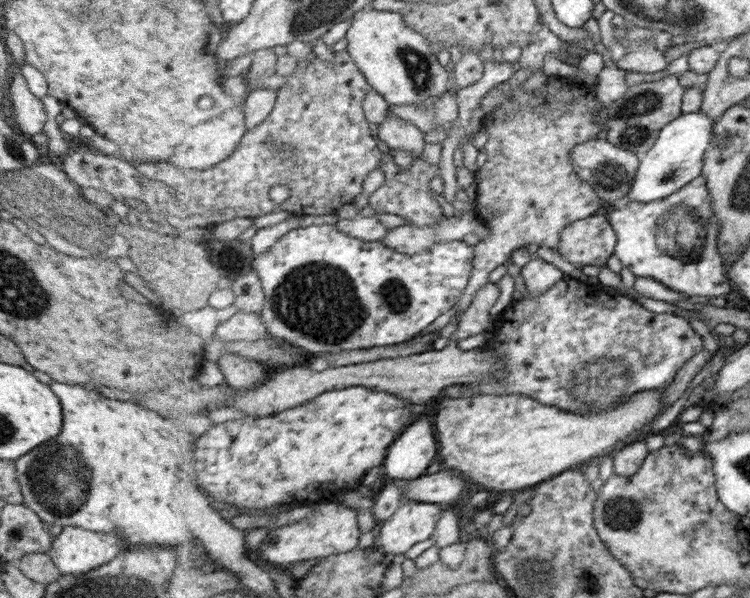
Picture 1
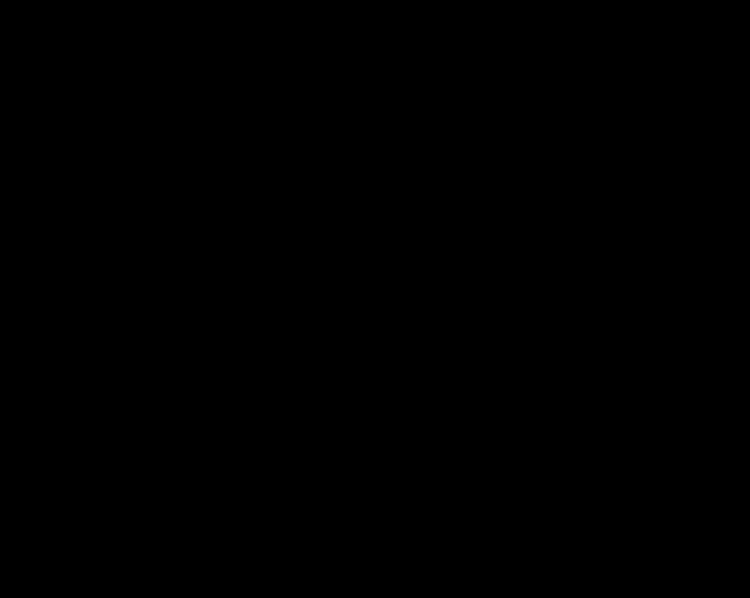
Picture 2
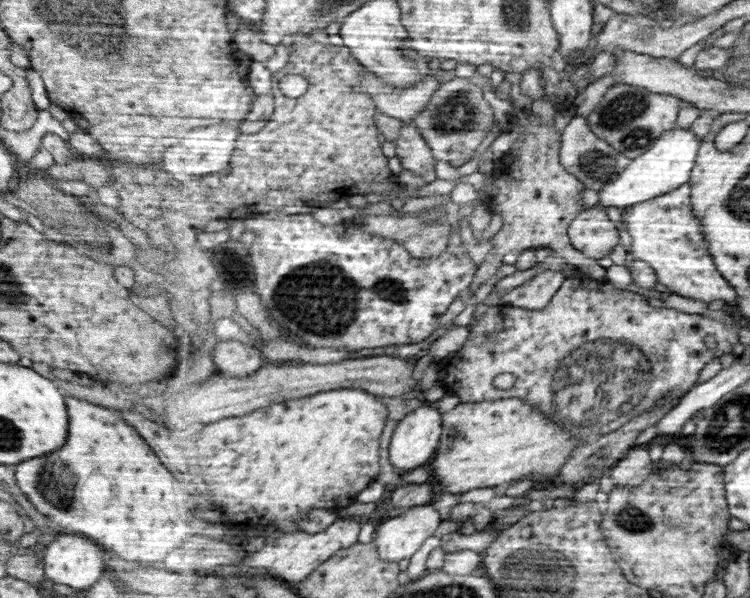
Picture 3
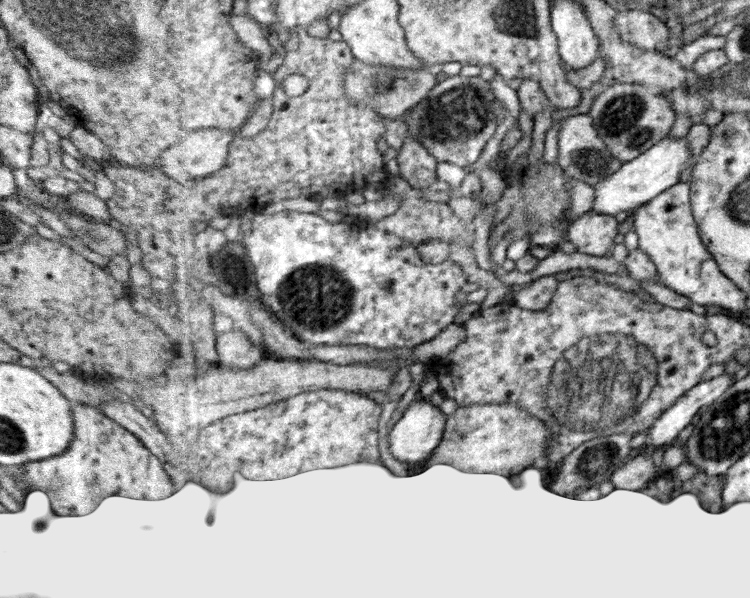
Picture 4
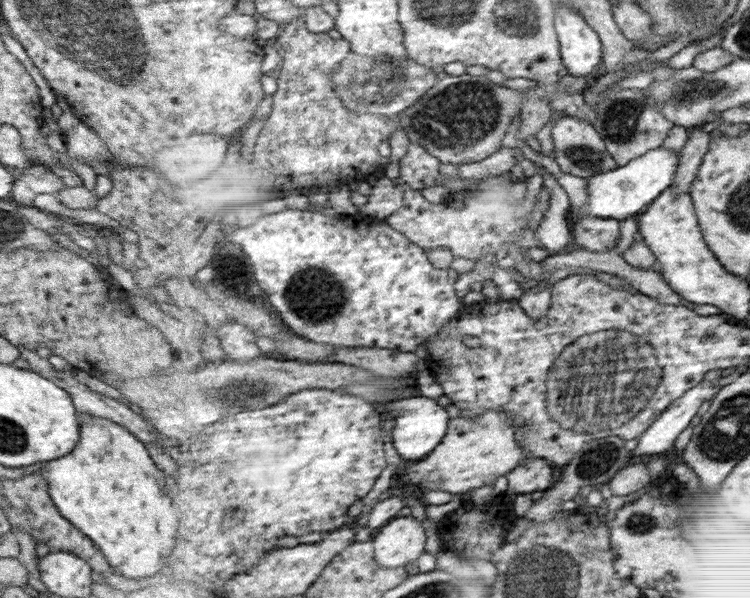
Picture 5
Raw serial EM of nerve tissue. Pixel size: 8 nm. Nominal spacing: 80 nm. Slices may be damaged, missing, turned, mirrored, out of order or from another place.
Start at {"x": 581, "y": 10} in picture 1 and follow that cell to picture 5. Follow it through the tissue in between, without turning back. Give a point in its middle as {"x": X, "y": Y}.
{"x": 582, "y": 50}

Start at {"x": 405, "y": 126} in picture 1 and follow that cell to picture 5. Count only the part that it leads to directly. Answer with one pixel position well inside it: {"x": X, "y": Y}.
{"x": 419, "y": 170}

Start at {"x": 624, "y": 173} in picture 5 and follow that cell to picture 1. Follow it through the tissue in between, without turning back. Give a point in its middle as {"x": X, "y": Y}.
{"x": 680, "y": 154}

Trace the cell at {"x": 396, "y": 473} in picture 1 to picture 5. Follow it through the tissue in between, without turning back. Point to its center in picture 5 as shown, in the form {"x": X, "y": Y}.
{"x": 421, "y": 424}

